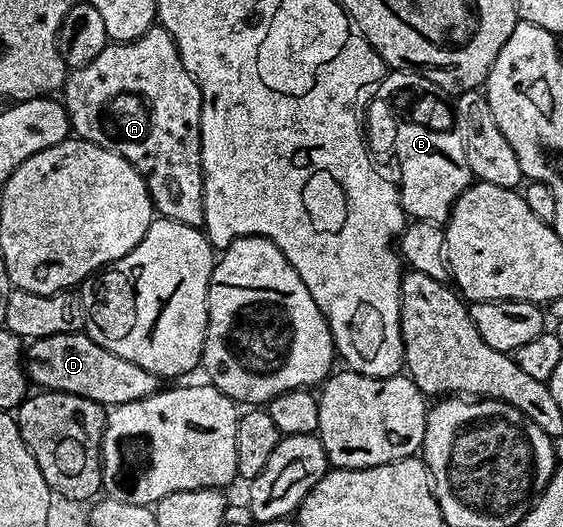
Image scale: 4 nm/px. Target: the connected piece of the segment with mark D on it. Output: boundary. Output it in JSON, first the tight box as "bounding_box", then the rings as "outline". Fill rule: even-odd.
{"bounding_box":[25,331,161,407],"outline":[[[83,331],[34,338],[25,349],[25,368],[40,390],[81,395],[104,407],[133,403],[161,389],[160,378],[145,371],[145,367],[137,367],[137,363],[129,363],[129,359],[121,359],[121,355],[113,355],[113,351],[105,351]]]}

